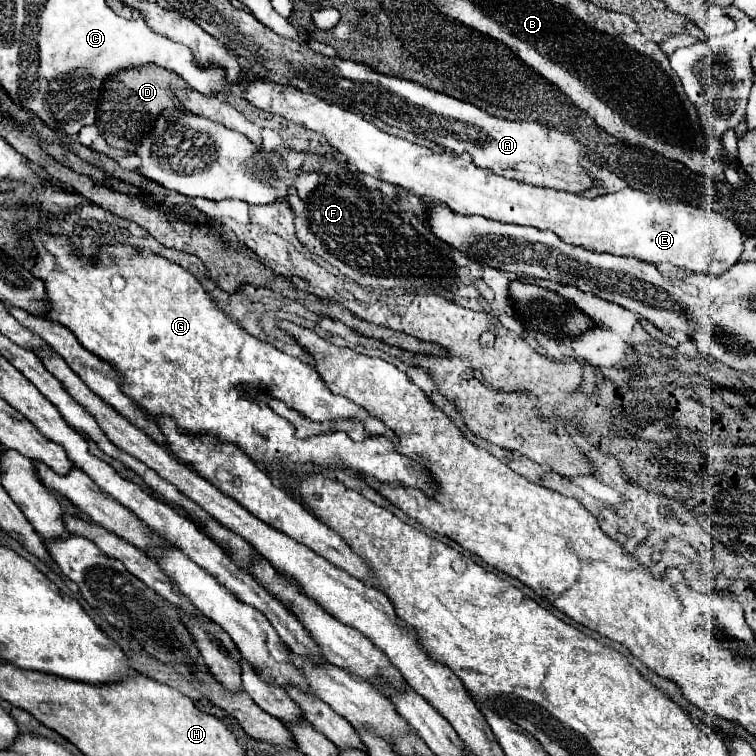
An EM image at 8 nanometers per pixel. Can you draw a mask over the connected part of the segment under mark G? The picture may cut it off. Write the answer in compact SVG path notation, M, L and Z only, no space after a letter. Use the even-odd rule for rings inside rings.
M19 222L17 230L33 242L33 252L37 256L33 274L35 278L43 280L47 288L47 318L69 328L83 348L121 372L123 394L129 396L135 404L141 404L149 414L171 416L181 430L193 434L209 432L219 440L243 448L253 462L263 466L277 466L285 460L299 464L313 462L317 466L341 466L349 474L367 474L381 482L399 480L405 486L419 488L429 496L433 494L431 478L423 470L415 470L409 460L397 452L397 438L393 438L393 434L389 434L389 430L385 430L377 418L365 414L365 410L353 404L349 398L331 394L309 364L303 364L299 358L293 358L269 342L263 342L239 328L215 302L211 302L199 280L179 264L173 264L149 250L137 250L119 242L99 246L97 258L91 262L75 254L65 236L31 230L25 222ZM241 386L255 386L259 390L263 388L265 394L283 400L287 406L299 410L311 420L363 420L367 432L371 432L373 438L365 442L353 442L345 432L333 432L299 440L295 438L295 428L285 418L277 416L267 404L261 406L261 400L251 398Z

